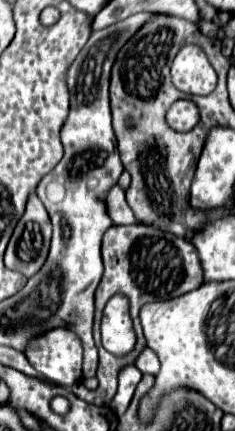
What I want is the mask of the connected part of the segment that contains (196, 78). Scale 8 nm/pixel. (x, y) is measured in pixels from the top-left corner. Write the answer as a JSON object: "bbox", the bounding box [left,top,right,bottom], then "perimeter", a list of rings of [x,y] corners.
{"bbox":[172,46,216,94],"perimeter":[[[186,46],[172,64],[172,82],[186,94],[210,94],[216,88],[216,72],[198,46]]]}

